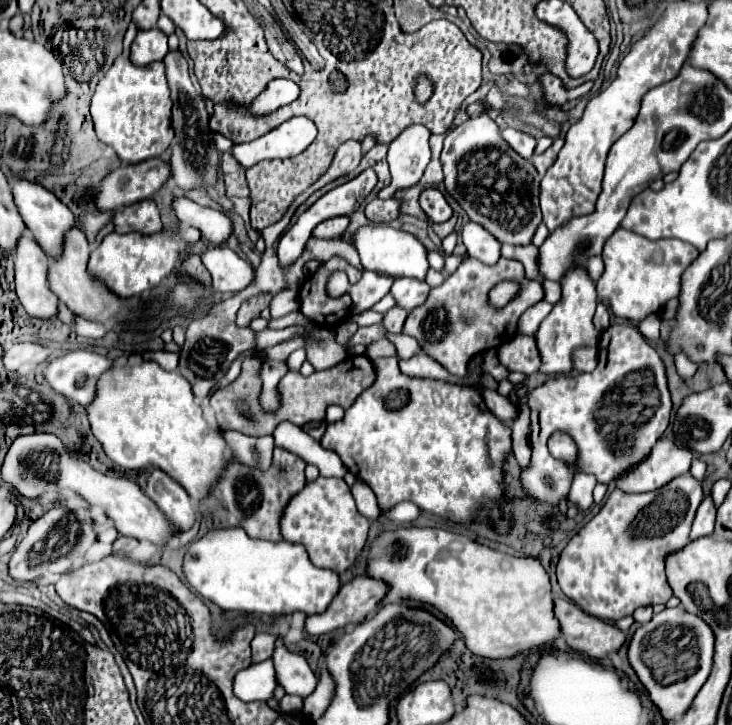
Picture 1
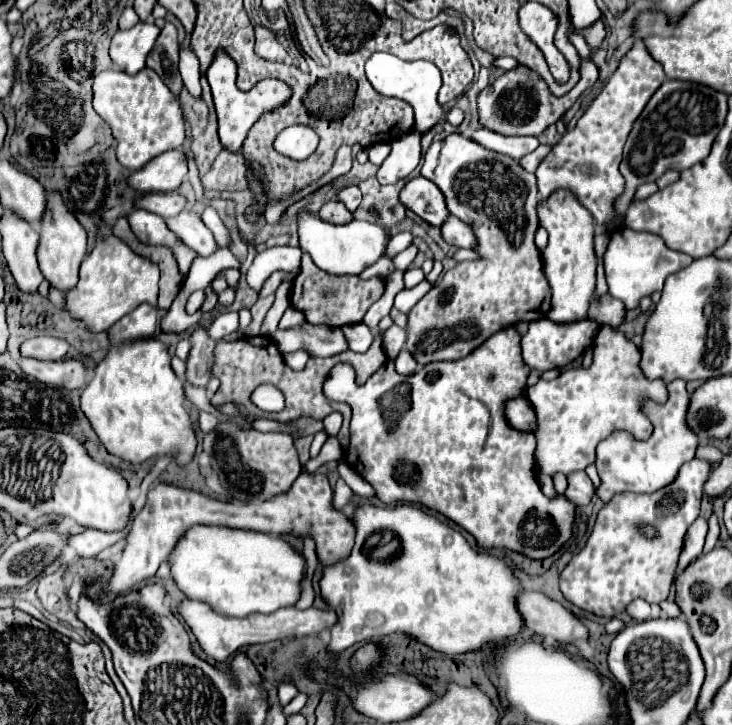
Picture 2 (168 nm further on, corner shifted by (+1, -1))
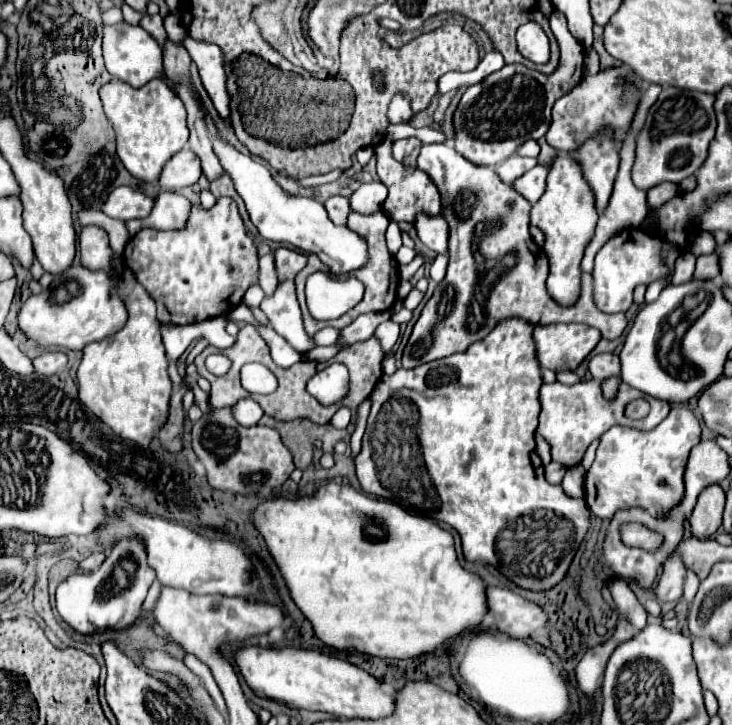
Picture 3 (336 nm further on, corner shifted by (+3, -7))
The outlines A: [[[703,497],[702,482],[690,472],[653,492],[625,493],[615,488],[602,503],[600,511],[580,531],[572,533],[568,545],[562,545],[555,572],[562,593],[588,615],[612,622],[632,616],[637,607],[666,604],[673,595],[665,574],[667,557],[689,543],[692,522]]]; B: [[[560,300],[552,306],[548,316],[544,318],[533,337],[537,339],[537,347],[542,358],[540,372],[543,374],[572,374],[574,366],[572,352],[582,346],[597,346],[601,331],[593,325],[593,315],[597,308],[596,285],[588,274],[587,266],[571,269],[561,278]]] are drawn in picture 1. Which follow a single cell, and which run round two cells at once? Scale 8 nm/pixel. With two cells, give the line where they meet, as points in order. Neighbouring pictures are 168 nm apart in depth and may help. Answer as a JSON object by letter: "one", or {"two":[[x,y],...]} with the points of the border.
{"A":"one","B":"one"}

